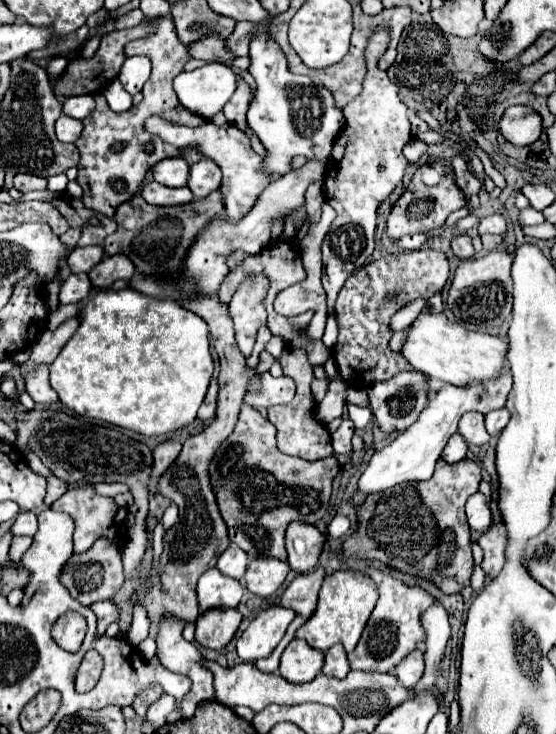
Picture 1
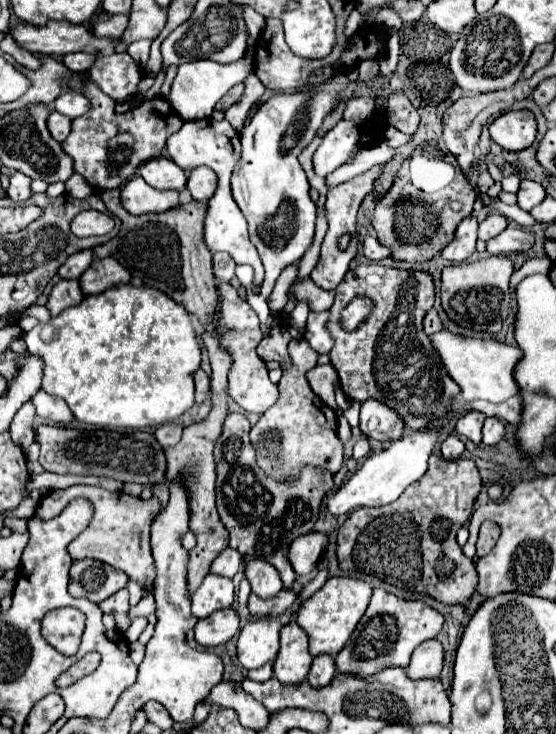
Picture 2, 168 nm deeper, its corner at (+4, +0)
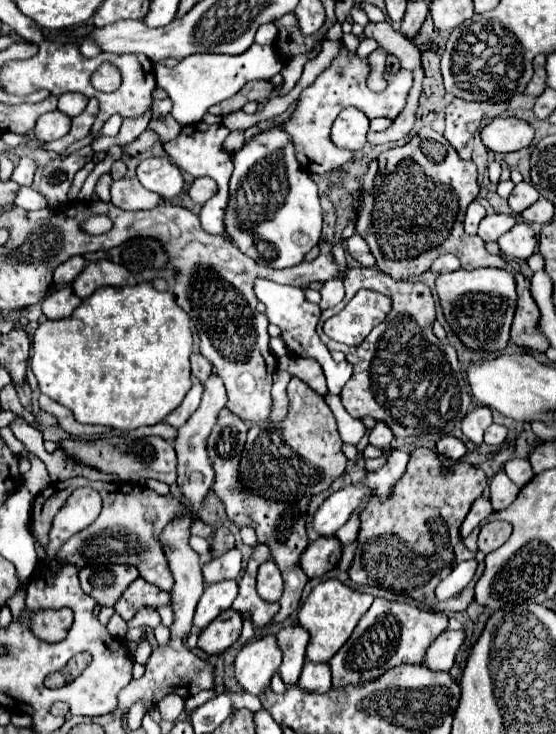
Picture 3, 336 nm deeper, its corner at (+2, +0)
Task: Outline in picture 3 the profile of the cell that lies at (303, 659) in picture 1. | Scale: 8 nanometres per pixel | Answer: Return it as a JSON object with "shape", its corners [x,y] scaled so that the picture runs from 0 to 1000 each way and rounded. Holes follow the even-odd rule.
{"shape":[[[520,851],[505,854],[505,860],[498,862],[498,876],[502,884],[509,887],[509,903],[502,909],[502,920],[516,933],[531,933],[541,920],[541,909],[549,903],[549,881],[556,876],[556,865],[545,854]]]}

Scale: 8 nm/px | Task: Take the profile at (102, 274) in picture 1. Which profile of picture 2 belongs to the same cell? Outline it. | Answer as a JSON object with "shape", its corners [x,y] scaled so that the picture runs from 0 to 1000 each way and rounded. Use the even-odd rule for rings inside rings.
{"shape":[[[203,350],[171,353],[153,369],[153,375],[142,377],[146,394],[153,402],[185,399],[189,394],[210,386],[232,386],[232,380],[236,380],[236,372],[218,358],[210,358]]]}

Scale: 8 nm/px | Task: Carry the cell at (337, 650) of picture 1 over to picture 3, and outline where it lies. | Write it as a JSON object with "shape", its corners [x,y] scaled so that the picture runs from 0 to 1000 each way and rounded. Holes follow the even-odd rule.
{"shape":[[[549,901],[534,933],[545,941],[567,941],[567,944],[592,941],[595,939],[595,911],[592,911],[592,906]]]}

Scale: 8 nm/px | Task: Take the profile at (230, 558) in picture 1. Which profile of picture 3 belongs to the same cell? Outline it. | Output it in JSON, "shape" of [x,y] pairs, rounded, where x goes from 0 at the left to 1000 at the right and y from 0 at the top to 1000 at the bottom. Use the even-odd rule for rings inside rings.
{"shape":[[[415,748],[365,770],[365,789],[369,794],[394,794],[405,789],[426,789],[430,778],[433,778],[433,753],[430,748]]]}

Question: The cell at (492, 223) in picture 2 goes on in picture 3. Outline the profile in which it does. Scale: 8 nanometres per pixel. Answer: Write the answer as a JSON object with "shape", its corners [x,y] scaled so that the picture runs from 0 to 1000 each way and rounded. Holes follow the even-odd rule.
{"shape":[[[879,290],[876,296],[865,298],[858,320],[862,320],[872,331],[879,331],[879,328],[894,328],[894,326],[897,326],[905,317],[912,317],[926,304],[930,304],[930,298],[926,298],[923,293]]]}

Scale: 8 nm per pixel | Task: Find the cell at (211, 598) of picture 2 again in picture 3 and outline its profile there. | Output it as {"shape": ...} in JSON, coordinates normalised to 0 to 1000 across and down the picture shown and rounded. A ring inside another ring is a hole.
{"shape":[[[394,792],[387,797],[372,797],[358,816],[347,851],[358,857],[372,854],[397,832],[415,827],[426,808],[430,808],[426,792]]]}

